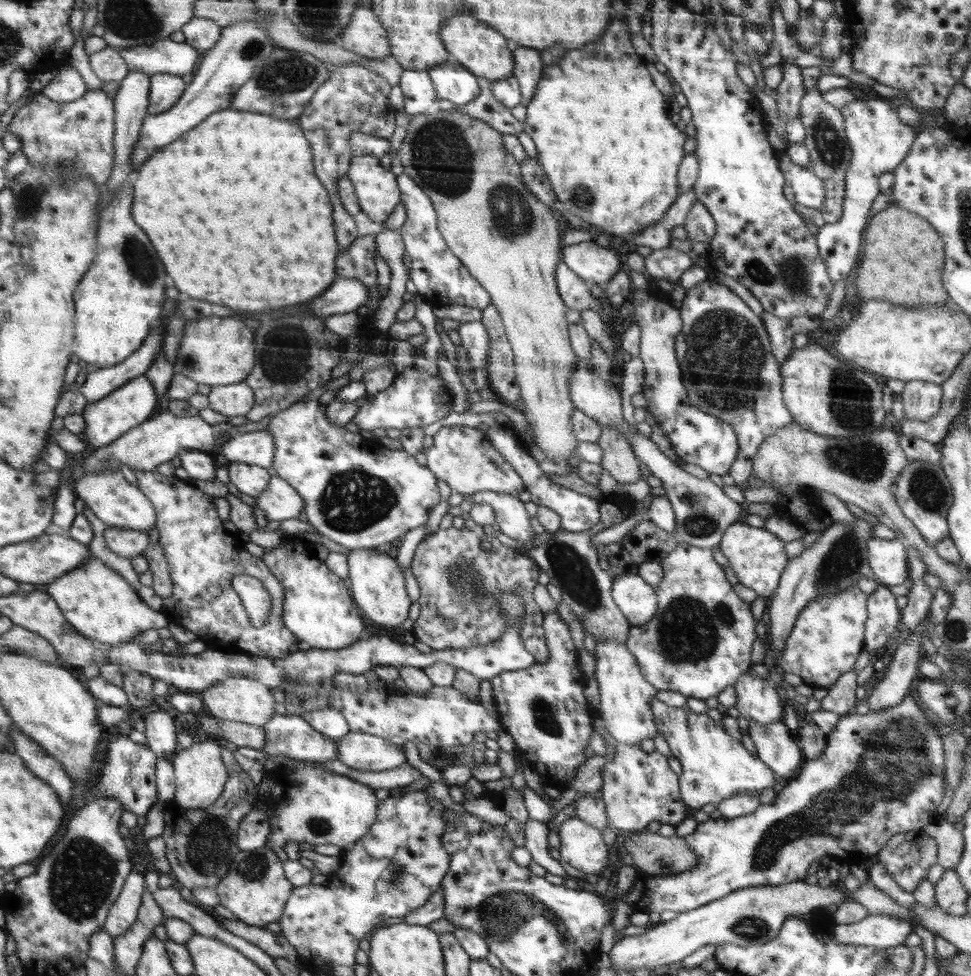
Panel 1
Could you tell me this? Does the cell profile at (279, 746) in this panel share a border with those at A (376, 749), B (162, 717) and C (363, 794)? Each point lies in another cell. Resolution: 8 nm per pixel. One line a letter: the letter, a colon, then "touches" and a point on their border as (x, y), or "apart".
A: touches (338, 749)
B: apart
C: touches (309, 759)

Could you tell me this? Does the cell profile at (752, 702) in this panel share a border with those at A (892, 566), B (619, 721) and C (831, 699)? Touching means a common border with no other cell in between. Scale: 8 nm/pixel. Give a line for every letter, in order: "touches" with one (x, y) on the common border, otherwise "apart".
A: apart
B: apart
C: apart

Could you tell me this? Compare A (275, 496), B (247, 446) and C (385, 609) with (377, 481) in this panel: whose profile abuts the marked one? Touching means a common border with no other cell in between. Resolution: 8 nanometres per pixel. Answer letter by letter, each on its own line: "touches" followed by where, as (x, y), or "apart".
A: touches (296, 491)
B: touches (273, 443)
C: touches (365, 548)

